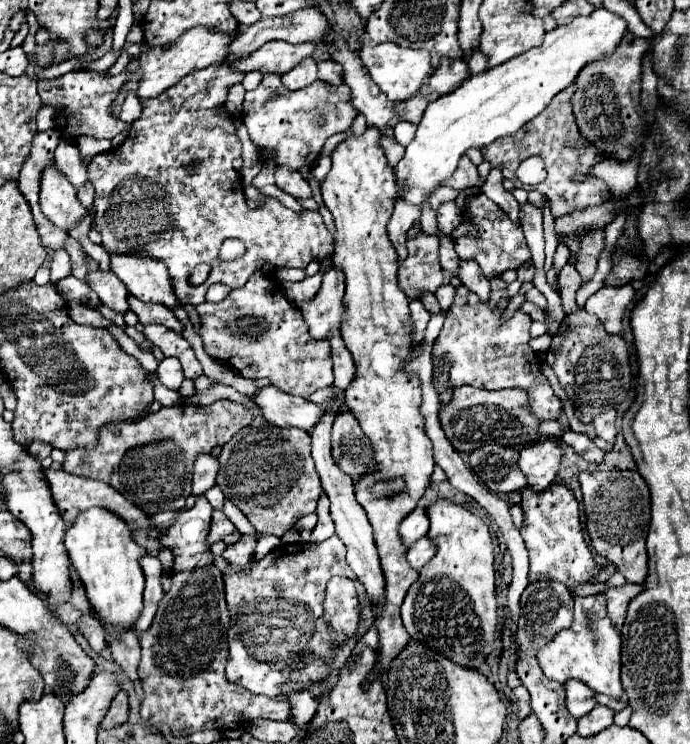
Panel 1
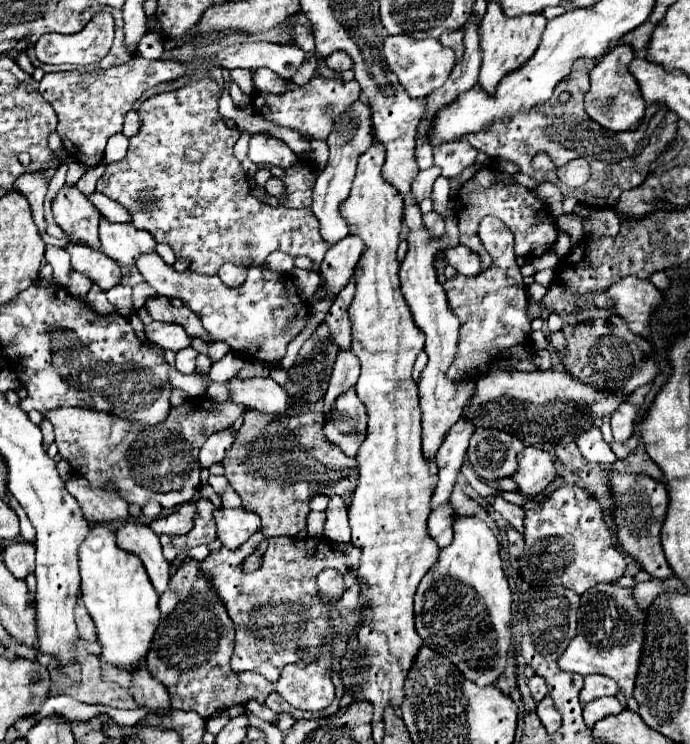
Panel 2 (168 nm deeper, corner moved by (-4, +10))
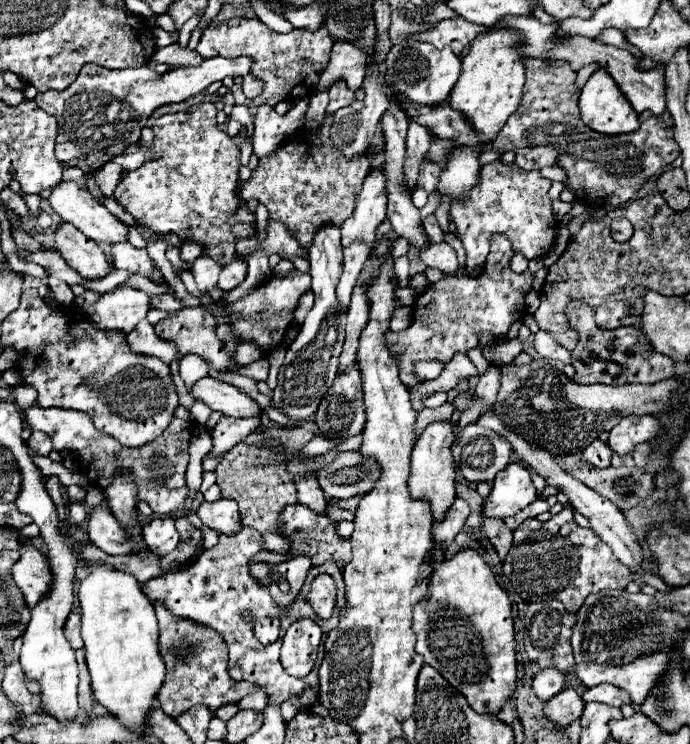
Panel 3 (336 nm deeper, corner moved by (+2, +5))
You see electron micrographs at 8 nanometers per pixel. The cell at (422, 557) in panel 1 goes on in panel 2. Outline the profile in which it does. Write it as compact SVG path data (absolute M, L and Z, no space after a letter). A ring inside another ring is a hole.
M443 504L435 512L429 514L427 530L429 530L429 536L437 542L439 548L449 546L451 540L453 540L451 520L453 520L453 508L451 508L451 504Z

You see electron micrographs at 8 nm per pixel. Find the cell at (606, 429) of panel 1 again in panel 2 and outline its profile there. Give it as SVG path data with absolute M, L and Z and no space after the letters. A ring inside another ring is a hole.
M623 402L609 418L609 424L611 424L611 430L613 430L613 438L615 442L625 442L631 434L633 434L633 422L637 418L637 412L639 408L629 404L629 402Z

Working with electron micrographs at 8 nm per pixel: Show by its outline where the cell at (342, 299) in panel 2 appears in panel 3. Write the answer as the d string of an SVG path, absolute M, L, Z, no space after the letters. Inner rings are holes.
M355 241L355 245L349 245L345 249L345 261L343 261L343 275L341 275L341 281L337 285L337 297L339 297L339 303L343 305L349 305L349 299L351 299L351 291L355 287L355 281L363 269L363 263L367 261L371 253L371 247L369 245L361 245L361 241Z

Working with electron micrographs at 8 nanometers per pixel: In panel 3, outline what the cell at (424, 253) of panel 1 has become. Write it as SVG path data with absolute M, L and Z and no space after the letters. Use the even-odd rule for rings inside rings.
M429 215L429 217L425 217L425 221L423 221L423 229L425 229L427 237L429 237L433 243L439 243L439 241L443 241L443 231L441 231L441 227L439 227L439 223L437 223L435 215Z

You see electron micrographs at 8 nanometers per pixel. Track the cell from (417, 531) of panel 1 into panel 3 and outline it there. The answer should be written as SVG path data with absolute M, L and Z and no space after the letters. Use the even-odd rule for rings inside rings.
M491 363L489 369L479 377L479 383L477 383L477 389L475 389L477 401L473 403L471 409L461 413L461 421L455 427L455 435L461 435L465 425L477 423L477 417L481 417L481 413L485 413L489 409L489 405L493 405L497 391L499 391L499 383L501 383L501 365Z

